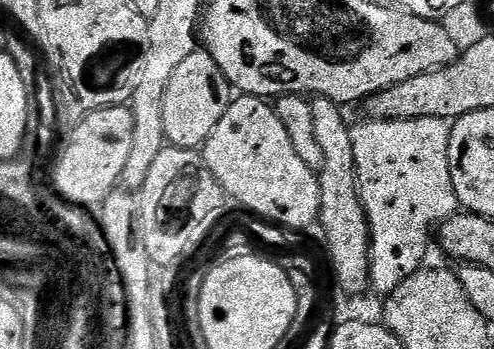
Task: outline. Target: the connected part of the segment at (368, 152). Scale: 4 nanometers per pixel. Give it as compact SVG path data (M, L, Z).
M429 117L428 119L412 119L411 121L375 121L373 119L363 120L363 125L355 124L350 130L352 135L352 155L356 159L356 175L358 176L358 194L362 200L362 206L366 212L366 218L370 224L370 284L371 290L389 295L404 283L418 269L423 268L426 257L426 248L432 245L432 234L437 230L442 222L447 221L459 212L460 206L458 196L452 187L452 175L450 174L450 156L448 147L450 146L450 131L452 128L449 120L440 117Z

